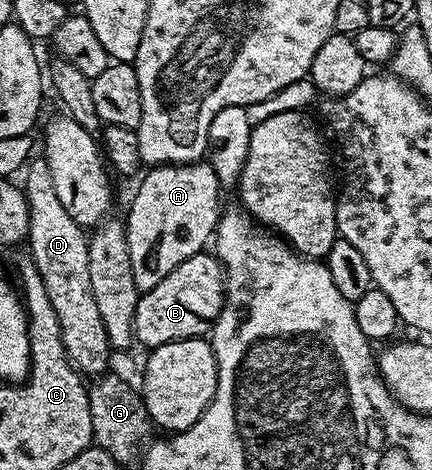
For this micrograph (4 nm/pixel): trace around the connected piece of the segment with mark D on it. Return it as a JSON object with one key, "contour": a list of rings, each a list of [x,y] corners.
{"contour":[[[38,158],[26,172],[27,168],[23,173],[22,187],[28,199],[28,209],[32,211],[27,238],[27,243],[32,244],[30,259],[38,274],[42,274],[46,294],[50,294],[50,306],[54,306],[58,314],[58,326],[69,360],[85,377],[95,378],[109,367],[108,355],[113,355],[114,349],[108,340],[106,325],[102,322],[102,314],[98,311],[98,302],[94,302],[90,286],[88,236],[85,229],[74,222],[70,214],[66,214],[62,202],[58,202],[47,161]]]}

